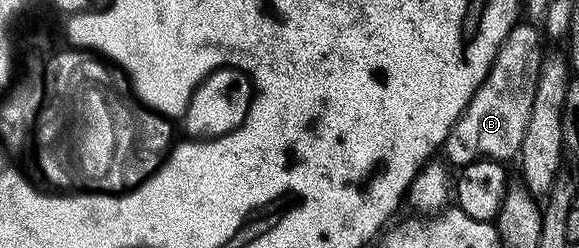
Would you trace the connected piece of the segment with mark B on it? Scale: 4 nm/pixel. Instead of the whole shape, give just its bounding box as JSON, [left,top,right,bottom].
[442,23,546,167]

